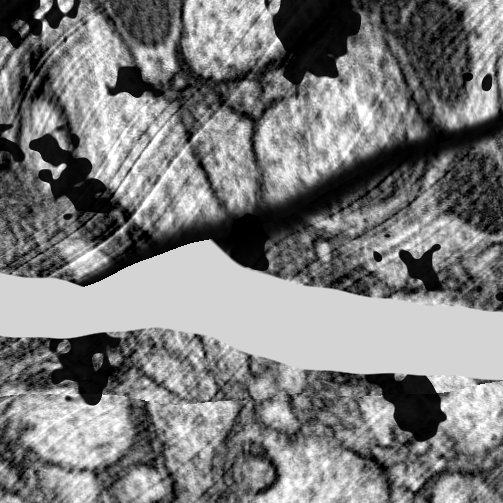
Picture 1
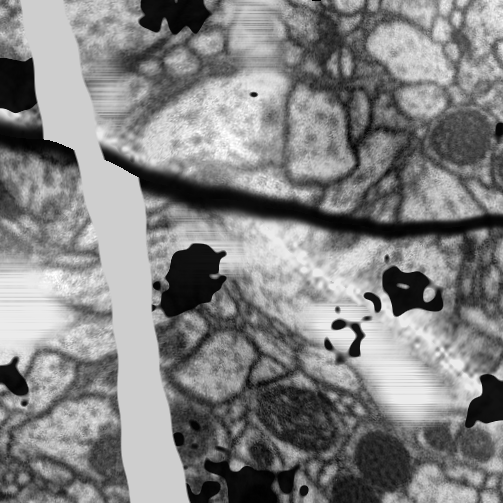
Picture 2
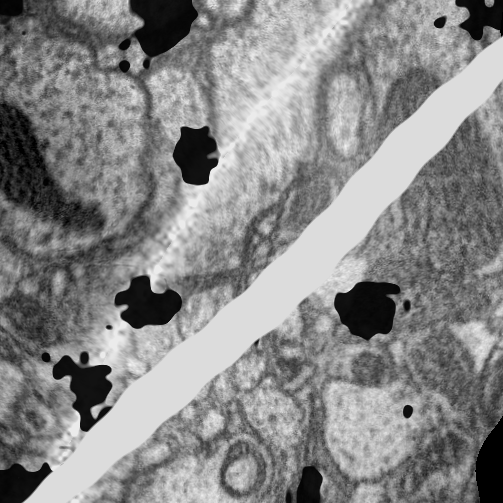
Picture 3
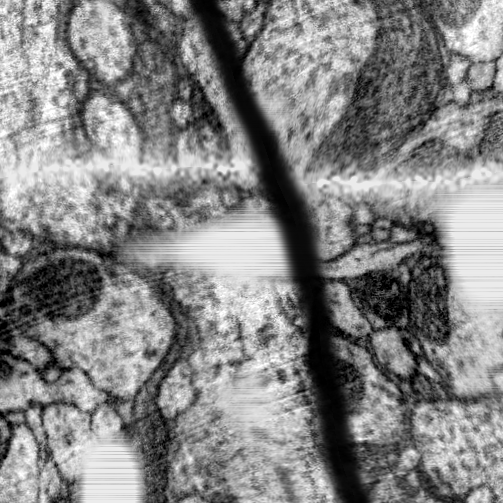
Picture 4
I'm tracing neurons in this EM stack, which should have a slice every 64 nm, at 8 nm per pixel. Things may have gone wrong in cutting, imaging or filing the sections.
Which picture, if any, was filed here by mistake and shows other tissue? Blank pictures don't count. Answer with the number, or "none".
2

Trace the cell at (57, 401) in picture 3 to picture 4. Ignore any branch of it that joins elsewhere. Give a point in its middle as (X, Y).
(390, 345)

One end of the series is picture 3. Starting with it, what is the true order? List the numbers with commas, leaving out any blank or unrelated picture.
3, 1, 4

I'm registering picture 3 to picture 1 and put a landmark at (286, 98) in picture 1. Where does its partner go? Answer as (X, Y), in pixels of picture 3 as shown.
(106, 69)

